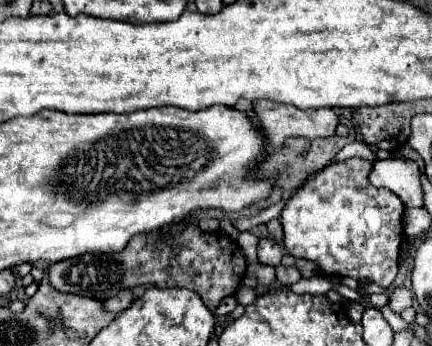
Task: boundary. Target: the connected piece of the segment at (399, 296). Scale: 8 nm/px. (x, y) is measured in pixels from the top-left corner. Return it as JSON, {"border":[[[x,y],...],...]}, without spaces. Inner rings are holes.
{"border":[[[395,288],[391,294],[389,294],[389,308],[401,316],[403,310],[411,308],[413,306],[413,292],[409,288]]]}

